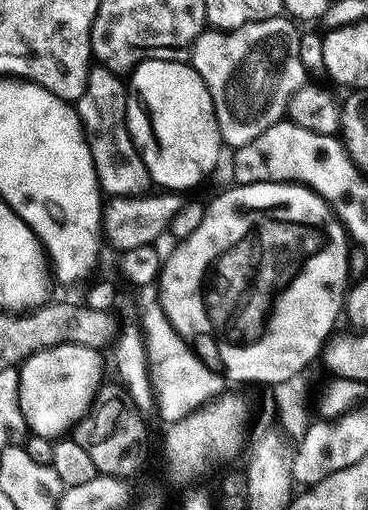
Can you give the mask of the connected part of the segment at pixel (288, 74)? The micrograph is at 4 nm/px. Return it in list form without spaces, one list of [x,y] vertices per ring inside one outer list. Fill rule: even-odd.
[[[278,16],[265,18],[262,22],[248,22],[234,30],[206,28],[195,40],[191,65],[195,72],[199,72],[203,84],[207,84],[207,92],[211,92],[221,140],[226,147],[247,144],[255,140],[259,132],[267,132],[267,128],[286,117],[291,96],[295,96],[295,92],[299,92],[299,88],[307,82],[307,71],[303,68],[303,60],[299,60],[301,36],[302,31],[294,19]]]

